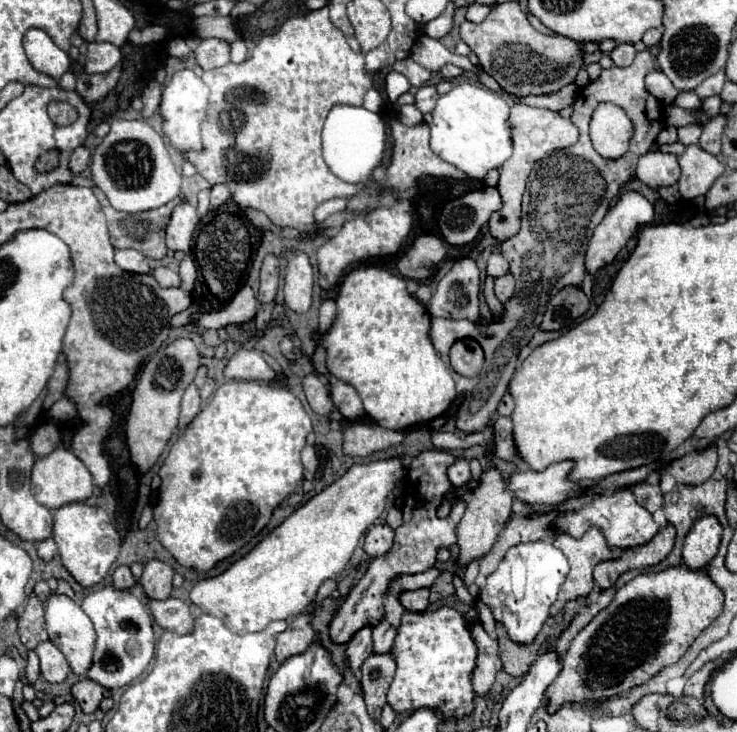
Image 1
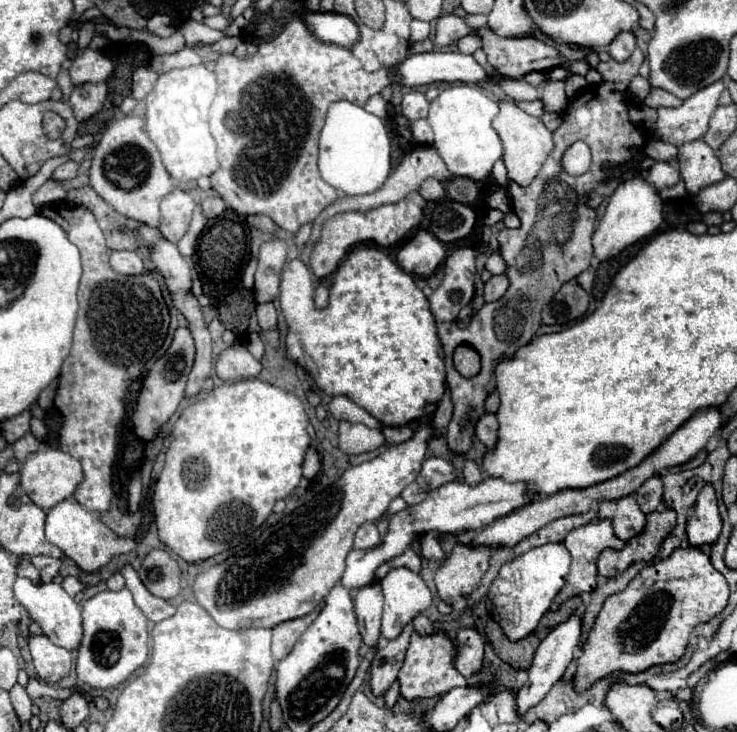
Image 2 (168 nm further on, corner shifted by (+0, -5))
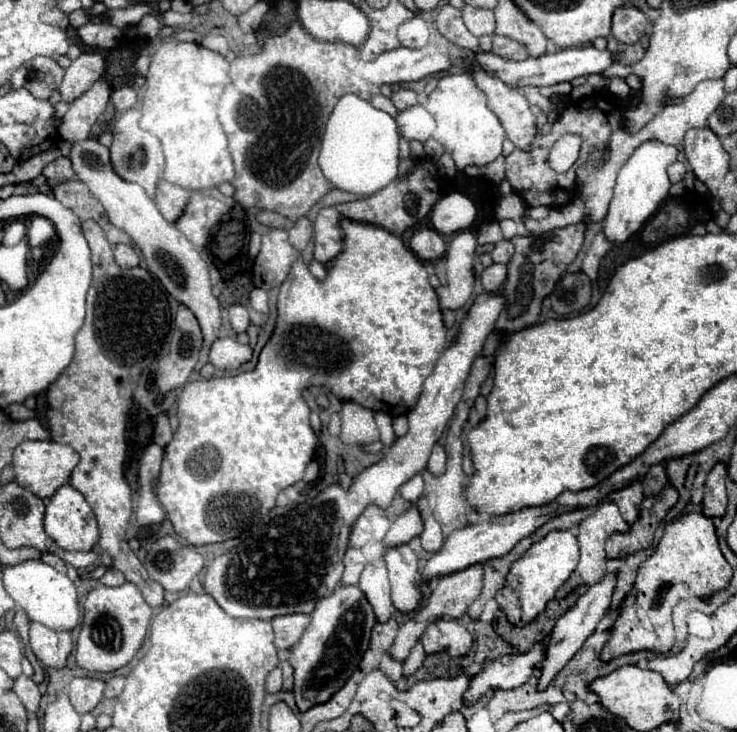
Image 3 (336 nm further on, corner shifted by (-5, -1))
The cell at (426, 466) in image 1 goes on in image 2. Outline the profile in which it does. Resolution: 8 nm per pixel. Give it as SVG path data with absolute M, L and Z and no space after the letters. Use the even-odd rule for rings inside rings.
M409 547L403 555L399 555L399 557L395 557L393 561L381 565L381 567L375 571L375 577L385 577L387 571L391 571L391 569L395 569L395 567L407 567L407 569L411 569L411 571L417 573L417 571L421 569L421 557L415 553L413 547Z

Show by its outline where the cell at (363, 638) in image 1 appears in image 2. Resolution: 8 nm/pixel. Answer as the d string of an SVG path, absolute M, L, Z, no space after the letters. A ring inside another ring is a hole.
M377 581L359 587L355 595L355 613L363 643L367 647L377 645L381 635L381 613L383 613L383 593Z

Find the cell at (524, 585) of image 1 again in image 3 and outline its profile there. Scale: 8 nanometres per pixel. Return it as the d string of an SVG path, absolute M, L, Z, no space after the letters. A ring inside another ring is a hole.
M554 531L548 533L542 541L534 543L508 571L504 587L496 593L496 601L500 609L506 613L508 621L514 627L524 627L532 619L536 619L546 603L554 599L558 587L572 575L578 565L578 541L570 531Z

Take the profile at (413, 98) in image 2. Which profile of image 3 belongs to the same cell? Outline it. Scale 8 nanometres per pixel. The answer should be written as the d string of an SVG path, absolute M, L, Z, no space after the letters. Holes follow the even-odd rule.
M400 89L392 95L392 101L394 101L398 111L404 111L404 109L410 109L410 107L418 105L418 95L412 89Z

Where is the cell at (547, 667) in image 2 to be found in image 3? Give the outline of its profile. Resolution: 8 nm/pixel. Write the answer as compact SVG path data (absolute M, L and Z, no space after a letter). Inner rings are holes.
M606 573L606 577L598 583L598 585L592 585L578 601L572 609L568 609L554 625L552 629L552 635L550 635L550 641L546 643L546 657L542 661L542 675L540 675L540 681L538 681L538 691L544 691L552 679L564 669L564 665L576 655L576 651L584 645L584 641L594 633L598 621L604 617L608 605L610 605L610 599L612 599L612 591L614 591L614 585L616 585L616 579L612 573Z

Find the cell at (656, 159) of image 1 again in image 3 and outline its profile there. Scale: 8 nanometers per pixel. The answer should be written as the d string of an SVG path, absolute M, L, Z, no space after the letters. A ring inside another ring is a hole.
M676 161L676 163L672 163L672 165L668 167L668 177L671 184L676 184L678 181L682 181L684 173L686 173L686 167L684 167L684 163L680 163L680 161Z

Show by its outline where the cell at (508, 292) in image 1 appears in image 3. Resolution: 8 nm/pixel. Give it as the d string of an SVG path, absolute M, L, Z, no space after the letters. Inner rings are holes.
M492 265L482 271L482 285L486 293L498 293L506 281L506 265Z

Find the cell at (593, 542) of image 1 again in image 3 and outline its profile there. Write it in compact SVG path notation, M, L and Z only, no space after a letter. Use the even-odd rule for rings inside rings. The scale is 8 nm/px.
M610 501L610 503L602 503L590 517L586 517L586 519L578 525L576 531L578 531L576 537L578 537L578 543L580 543L580 563L578 563L574 575L566 581L566 585L557 591L555 595L556 599L563 599L572 589L576 589L576 587L580 587L580 585L592 587L592 585L600 583L602 577L604 577L604 573L606 573L607 558L606 555L604 555L604 541L606 541L614 531L630 531L630 525L620 517L618 507Z

